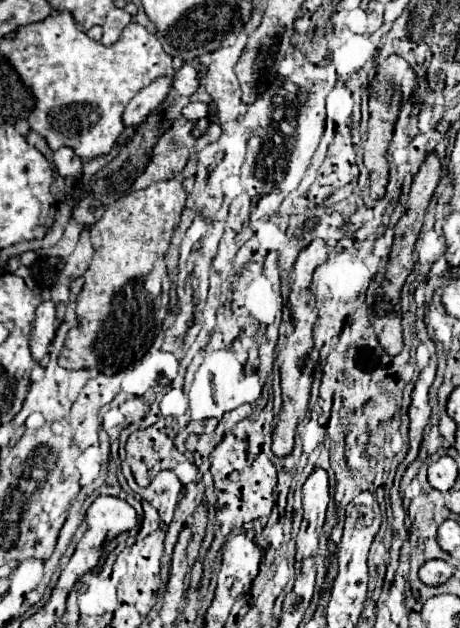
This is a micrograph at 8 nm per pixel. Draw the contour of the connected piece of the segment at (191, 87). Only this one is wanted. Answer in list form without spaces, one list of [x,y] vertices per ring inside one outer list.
[[[184,65],[178,73],[176,73],[176,81],[174,81],[174,89],[184,95],[184,97],[190,97],[198,91],[200,87],[200,77],[198,77],[198,71],[192,67],[192,65]]]

